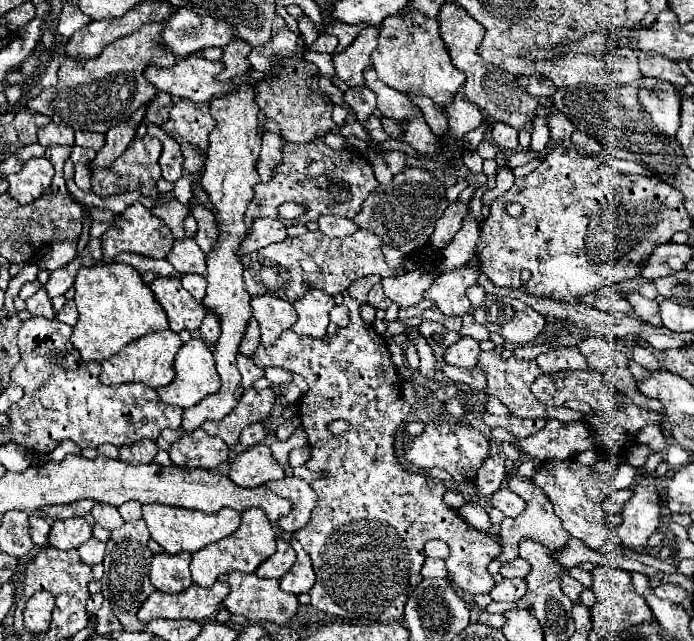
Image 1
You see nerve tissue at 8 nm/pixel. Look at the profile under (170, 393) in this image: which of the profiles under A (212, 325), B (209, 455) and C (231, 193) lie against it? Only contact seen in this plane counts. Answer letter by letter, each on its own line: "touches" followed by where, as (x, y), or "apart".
A: touches (204, 340)
B: apart
C: touches (217, 374)

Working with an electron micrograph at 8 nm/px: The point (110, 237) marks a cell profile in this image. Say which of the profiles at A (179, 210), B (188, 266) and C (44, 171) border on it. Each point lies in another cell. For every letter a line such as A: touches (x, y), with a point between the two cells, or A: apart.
A: touches (164, 223)
B: touches (171, 248)
C: apart

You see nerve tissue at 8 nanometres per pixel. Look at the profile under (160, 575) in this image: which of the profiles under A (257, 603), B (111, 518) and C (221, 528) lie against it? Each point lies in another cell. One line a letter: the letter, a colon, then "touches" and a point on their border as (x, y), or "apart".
A: apart
B: apart
C: touches (178, 553)

